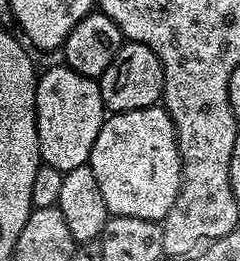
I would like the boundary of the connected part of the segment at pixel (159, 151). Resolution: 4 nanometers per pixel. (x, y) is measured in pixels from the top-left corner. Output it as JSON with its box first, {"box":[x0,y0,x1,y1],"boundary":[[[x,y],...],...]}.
{"box":[87,105,181,220],"boundary":[[[161,105],[110,114],[91,145],[87,165],[99,181],[110,215],[164,220],[181,191],[177,130]]]}

